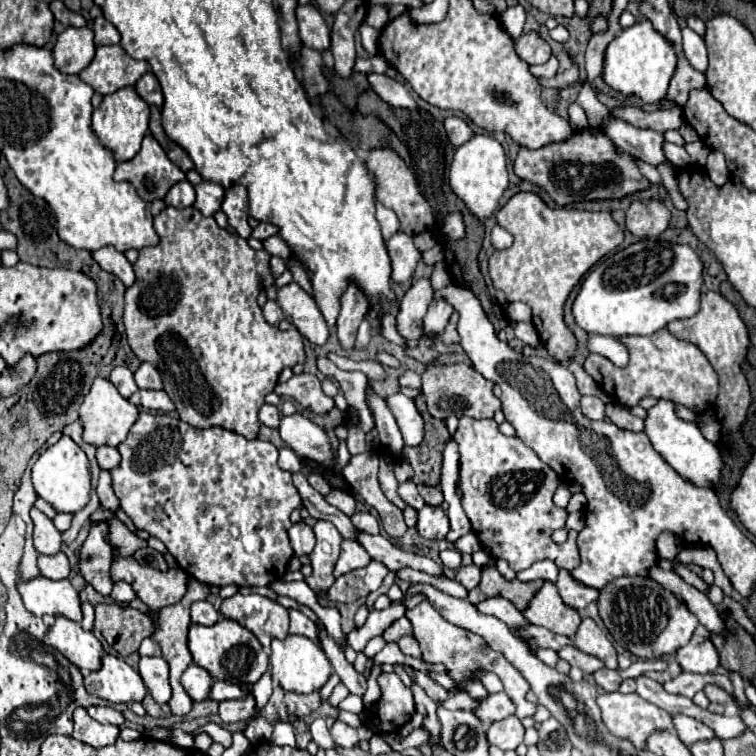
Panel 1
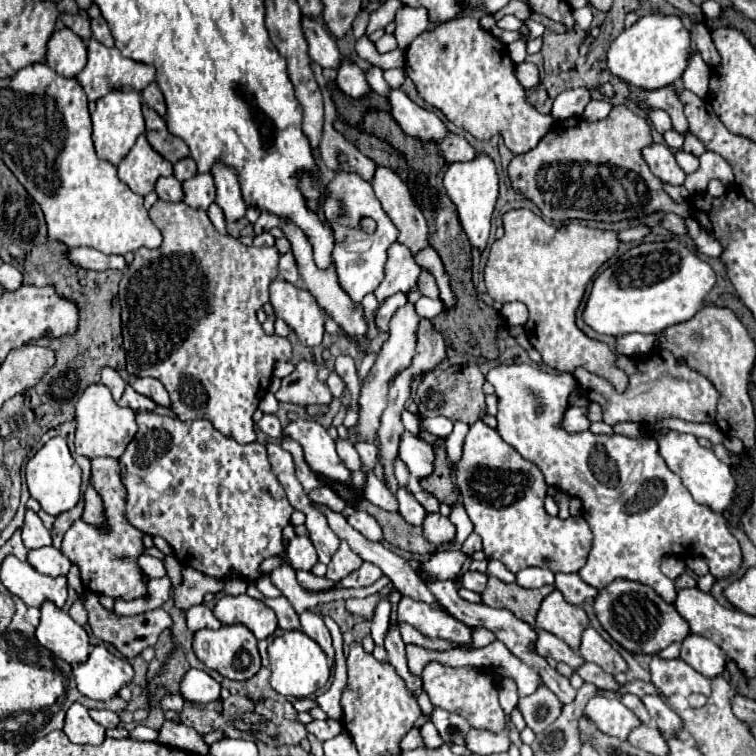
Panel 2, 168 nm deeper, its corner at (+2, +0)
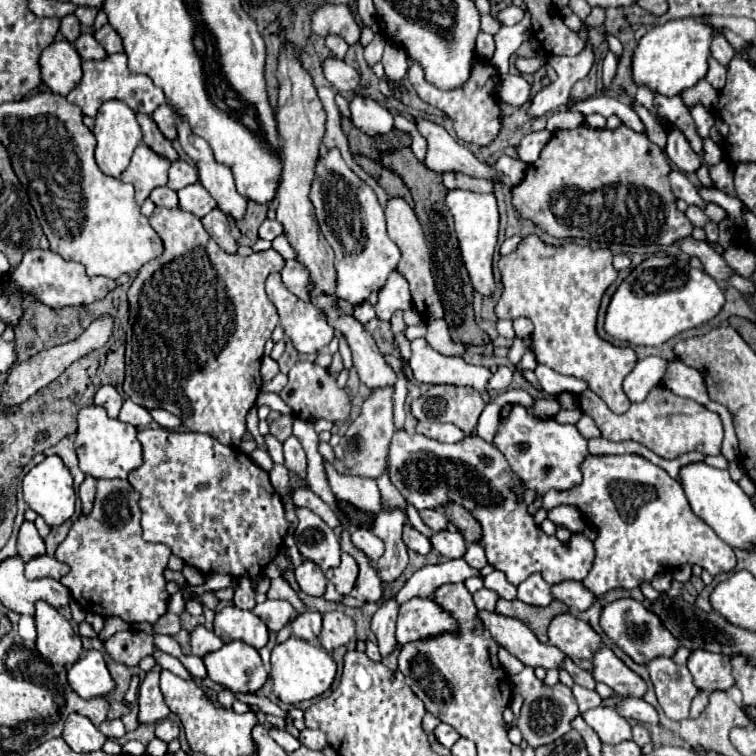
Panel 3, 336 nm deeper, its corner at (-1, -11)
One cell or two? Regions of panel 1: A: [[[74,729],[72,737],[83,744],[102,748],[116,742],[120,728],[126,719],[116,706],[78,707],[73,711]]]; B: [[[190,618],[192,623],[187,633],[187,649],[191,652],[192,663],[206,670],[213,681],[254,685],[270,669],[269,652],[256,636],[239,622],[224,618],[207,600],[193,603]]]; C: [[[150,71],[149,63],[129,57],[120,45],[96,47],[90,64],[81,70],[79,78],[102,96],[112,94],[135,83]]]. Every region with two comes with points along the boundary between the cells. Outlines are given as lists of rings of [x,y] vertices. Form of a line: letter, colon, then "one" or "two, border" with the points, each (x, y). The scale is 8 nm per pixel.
A: two, border (86, 708), (86, 711), (94, 719), (102, 723), (112, 723), (118, 726)
B: two, border (220, 615), (210, 625), (192, 623)
C: one

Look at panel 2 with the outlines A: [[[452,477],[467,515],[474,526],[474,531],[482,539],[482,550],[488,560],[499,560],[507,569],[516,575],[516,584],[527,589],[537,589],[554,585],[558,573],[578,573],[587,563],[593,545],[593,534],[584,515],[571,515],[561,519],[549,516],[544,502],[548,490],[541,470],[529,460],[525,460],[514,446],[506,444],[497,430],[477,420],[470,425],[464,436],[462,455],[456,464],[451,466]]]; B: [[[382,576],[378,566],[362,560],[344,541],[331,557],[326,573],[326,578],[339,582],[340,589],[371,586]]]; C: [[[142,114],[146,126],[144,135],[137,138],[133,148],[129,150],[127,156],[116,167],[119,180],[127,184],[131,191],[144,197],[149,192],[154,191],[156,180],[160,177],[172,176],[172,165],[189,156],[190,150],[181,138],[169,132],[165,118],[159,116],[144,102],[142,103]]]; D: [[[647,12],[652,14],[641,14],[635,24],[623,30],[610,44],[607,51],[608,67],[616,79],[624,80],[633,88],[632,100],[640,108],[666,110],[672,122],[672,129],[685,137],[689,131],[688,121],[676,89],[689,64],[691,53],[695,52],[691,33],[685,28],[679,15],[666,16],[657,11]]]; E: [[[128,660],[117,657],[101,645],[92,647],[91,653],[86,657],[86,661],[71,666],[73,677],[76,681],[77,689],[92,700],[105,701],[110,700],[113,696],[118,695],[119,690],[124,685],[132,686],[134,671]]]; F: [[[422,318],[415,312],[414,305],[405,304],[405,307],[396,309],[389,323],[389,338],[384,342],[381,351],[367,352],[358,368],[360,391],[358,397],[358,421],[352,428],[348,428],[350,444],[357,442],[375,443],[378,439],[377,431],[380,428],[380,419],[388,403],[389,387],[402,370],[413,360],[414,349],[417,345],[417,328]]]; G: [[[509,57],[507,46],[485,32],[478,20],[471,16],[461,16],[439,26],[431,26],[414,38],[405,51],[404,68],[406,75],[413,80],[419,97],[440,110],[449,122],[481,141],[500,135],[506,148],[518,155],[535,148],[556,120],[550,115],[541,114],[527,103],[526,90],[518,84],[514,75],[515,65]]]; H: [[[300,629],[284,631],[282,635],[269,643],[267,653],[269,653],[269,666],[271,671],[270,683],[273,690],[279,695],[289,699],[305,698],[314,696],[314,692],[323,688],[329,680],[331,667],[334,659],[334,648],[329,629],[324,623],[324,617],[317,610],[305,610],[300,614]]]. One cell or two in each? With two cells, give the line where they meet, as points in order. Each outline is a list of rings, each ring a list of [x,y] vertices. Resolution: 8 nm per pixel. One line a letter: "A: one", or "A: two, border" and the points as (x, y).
A: two, border (516, 575), (521, 569), (529, 566), (546, 567), (554, 575)
B: two, border (364, 561), (355, 570), (338, 581)
C: two, border (144, 135), (148, 143), (172, 164)
D: two, border (676, 86), (671, 84), (653, 90), (633, 90)
E: one
F: two, border (378, 353), (370, 368), (362, 383)
G: one
H: two, border (300, 628), (316, 643), (332, 660)

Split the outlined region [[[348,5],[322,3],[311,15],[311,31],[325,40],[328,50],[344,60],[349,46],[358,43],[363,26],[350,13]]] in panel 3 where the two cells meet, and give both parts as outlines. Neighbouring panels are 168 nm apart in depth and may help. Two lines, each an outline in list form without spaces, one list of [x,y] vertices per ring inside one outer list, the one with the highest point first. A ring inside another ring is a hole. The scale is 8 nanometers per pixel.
[[[322,3],[311,15],[311,31],[314,36],[340,35],[349,46],[358,43],[363,26],[350,13],[348,5]]]
[[[327,35],[324,38],[325,44],[328,50],[336,56],[337,59],[344,60],[344,56],[346,55],[347,51],[349,51],[349,45],[345,42],[345,39],[341,38],[340,35]]]

